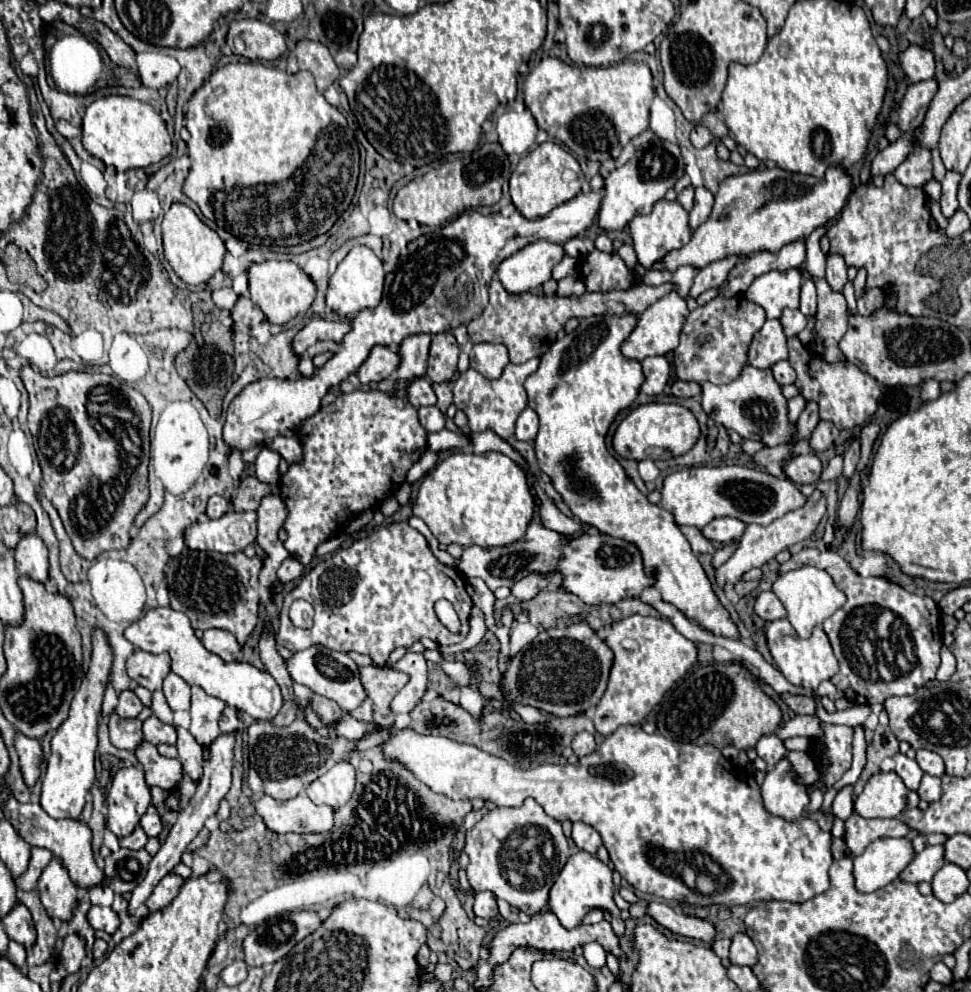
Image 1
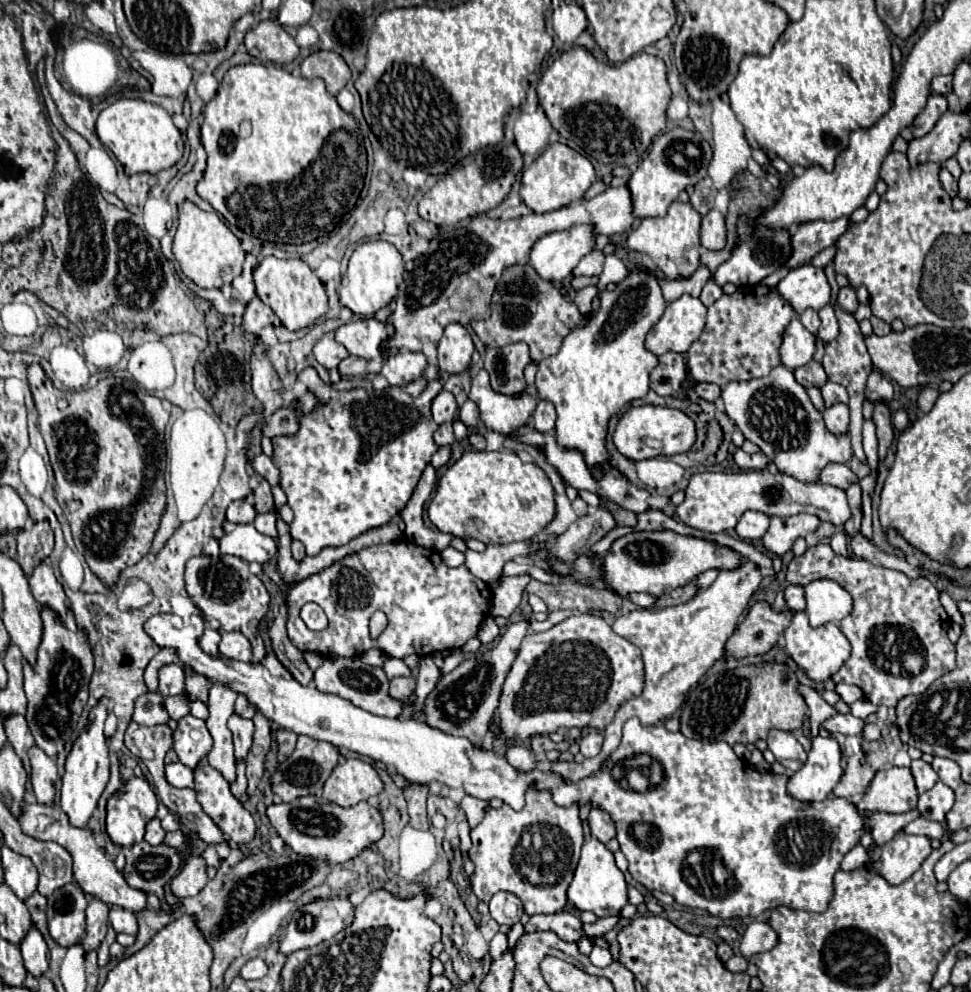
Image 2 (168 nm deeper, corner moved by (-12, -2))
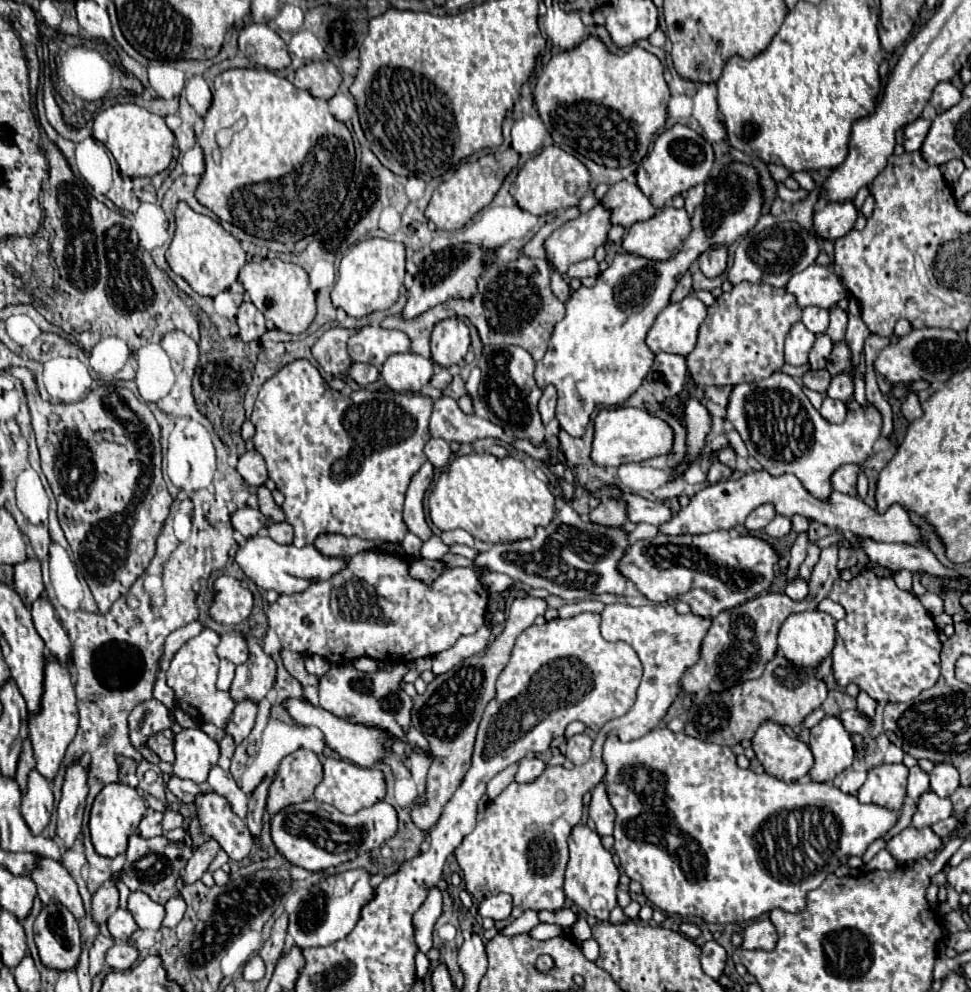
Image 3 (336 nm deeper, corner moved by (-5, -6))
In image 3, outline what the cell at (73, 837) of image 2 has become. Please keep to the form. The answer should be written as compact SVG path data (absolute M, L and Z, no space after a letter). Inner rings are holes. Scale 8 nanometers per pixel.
M135 891L135 893L129 895L127 909L133 913L135 923L137 923L141 929L153 929L153 931L157 931L157 929L161 927L163 917L165 917L163 905L151 901L151 899L149 899L145 893L141 893L141 891Z

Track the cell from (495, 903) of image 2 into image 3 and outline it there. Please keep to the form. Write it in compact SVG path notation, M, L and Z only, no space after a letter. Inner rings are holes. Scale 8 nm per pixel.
M499 893L499 895L487 897L479 905L481 917L489 917L489 919L493 919L497 923L505 921L511 915L511 909L513 909L513 903L511 903L511 895L507 895L507 893Z

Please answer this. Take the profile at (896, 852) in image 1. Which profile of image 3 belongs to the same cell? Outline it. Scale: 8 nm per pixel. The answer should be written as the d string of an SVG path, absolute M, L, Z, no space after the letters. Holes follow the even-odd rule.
M907 827L887 843L887 851L897 861L905 863L911 859L921 859L929 851L939 851L941 845L943 845L941 837L931 827L925 827L925 829Z

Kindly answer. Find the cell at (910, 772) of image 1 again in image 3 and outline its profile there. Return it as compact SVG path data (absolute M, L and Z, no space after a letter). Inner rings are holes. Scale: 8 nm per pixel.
M911 767L909 783L907 783L907 797L917 801L925 791L929 791L929 775L923 773L919 767Z

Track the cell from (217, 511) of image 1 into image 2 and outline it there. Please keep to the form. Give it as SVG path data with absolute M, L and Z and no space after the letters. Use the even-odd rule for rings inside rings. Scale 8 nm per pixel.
M234 501L226 509L226 519L230 523L252 523L256 517L256 509L246 501Z

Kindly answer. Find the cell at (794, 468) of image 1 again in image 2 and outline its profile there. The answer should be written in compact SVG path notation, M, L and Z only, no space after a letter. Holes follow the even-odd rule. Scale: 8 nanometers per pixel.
M830 463L820 473L820 483L834 485L834 487L840 487L840 489L848 489L854 481L858 481L856 475L844 463Z

